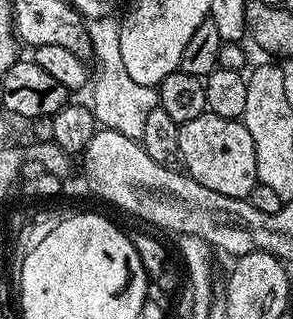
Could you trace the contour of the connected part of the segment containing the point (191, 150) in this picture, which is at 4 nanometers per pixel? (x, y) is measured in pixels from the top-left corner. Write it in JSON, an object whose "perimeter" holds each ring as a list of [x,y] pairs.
{"perimeter":[[[205,113],[179,124],[176,132],[178,159],[184,162],[183,170],[189,179],[201,183],[214,193],[222,193],[231,199],[251,196],[257,184],[255,145],[243,123],[235,119],[223,119]]]}

